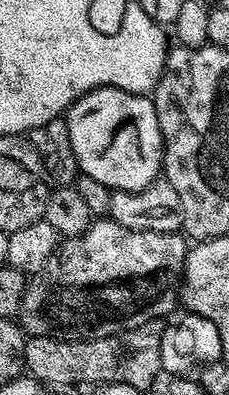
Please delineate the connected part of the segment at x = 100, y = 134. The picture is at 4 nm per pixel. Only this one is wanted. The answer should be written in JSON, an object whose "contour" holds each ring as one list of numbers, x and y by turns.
{"contour":[[102,86,77,99,67,111,67,121,81,174,99,180,112,191,142,190,158,181,163,170,163,147,152,97]]}

